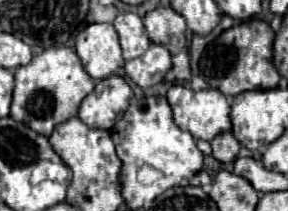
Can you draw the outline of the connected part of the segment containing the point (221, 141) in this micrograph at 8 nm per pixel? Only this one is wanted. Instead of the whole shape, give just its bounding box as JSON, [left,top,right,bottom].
[211,133,239,163]

